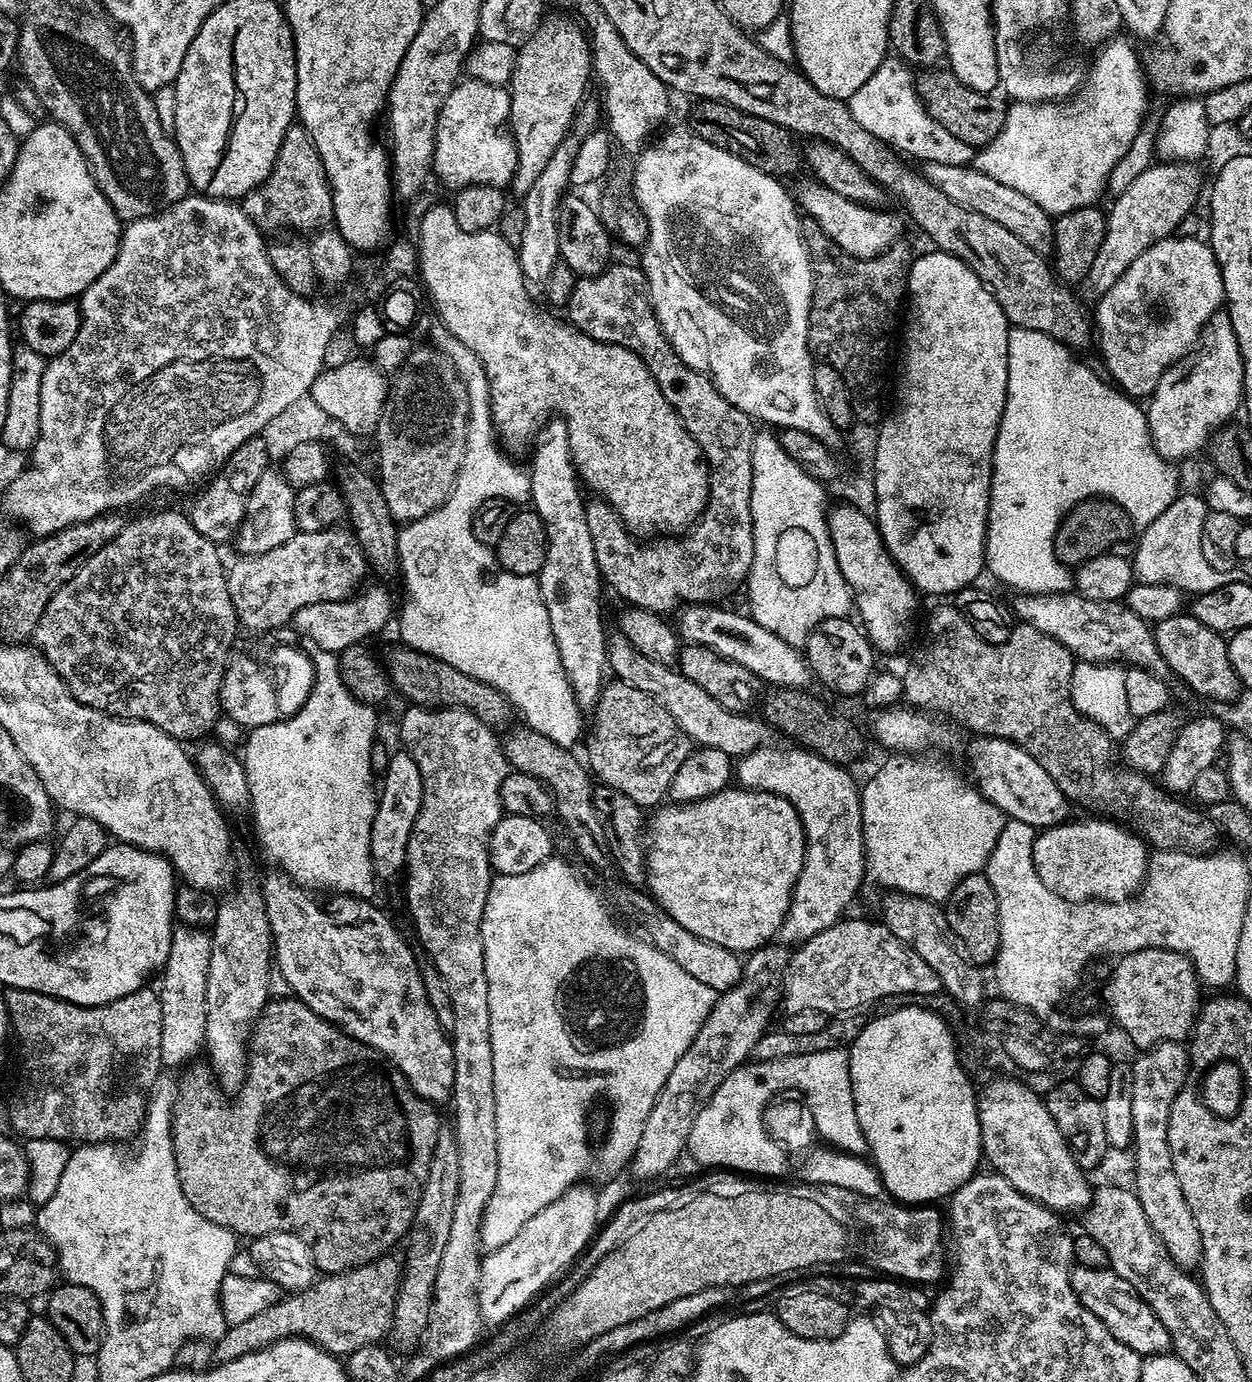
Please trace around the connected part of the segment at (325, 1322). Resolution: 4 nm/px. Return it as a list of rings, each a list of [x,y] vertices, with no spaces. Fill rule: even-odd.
[[[385,1254],[368,1264],[361,1264],[350,1271],[329,1273],[314,1280],[310,1287],[300,1292],[291,1293],[262,1310],[253,1318],[245,1322],[229,1325],[224,1336],[215,1341],[216,1360],[223,1362],[242,1358],[242,1354],[257,1352],[266,1348],[275,1340],[289,1339],[292,1337],[312,1341],[320,1348],[325,1348],[337,1358],[347,1358],[354,1350],[362,1350],[367,1344],[380,1344],[389,1335],[392,1327],[393,1311],[396,1308],[397,1294],[400,1291],[400,1279],[403,1276],[403,1267],[392,1254]]]

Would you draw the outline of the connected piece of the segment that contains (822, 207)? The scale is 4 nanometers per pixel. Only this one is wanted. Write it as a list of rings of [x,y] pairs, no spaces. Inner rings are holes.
[[[815,178],[807,179],[794,188],[794,199],[799,211],[807,219],[813,220],[817,229],[846,254],[865,260],[882,254],[891,244],[901,239],[900,220],[894,213],[862,206],[858,202],[842,198],[842,194],[834,194],[834,190],[830,190]]]

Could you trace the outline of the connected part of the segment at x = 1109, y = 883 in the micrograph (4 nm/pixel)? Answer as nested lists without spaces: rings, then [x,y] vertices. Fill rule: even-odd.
[[[1107,818],[1069,819],[1067,822],[1045,828],[1034,842],[1034,870],[1038,878],[1058,898],[1070,902],[1083,900],[1131,900],[1141,891],[1148,874],[1150,848],[1143,836]]]

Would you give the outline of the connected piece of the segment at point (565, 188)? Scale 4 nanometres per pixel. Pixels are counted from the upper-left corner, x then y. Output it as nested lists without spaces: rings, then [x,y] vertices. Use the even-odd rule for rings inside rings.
[[[565,138],[560,143],[558,150],[546,162],[542,169],[542,174],[534,181],[534,186],[522,197],[522,207],[526,214],[526,231],[522,234],[522,242],[518,246],[518,255],[522,274],[524,275],[524,285],[533,298],[540,298],[545,295],[547,282],[554,274],[555,266],[560,260],[558,242],[558,220],[560,200],[569,191],[570,166],[574,162],[577,141],[572,138]]]

